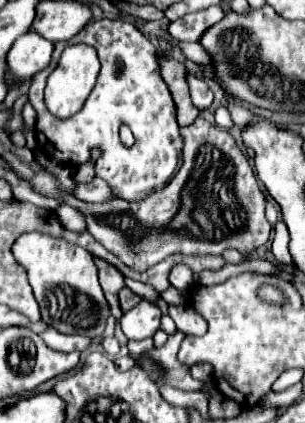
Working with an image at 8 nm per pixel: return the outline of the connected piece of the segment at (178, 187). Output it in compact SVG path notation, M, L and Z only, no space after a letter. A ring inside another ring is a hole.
M197 117L191 125L181 127L181 137L181 169L159 193L133 203L123 199L107 203L65 199L67 205L87 217L89 233L135 271L147 271L173 253L221 255L225 249L237 249L247 257L271 235L271 223L265 217L265 195L233 135Z

